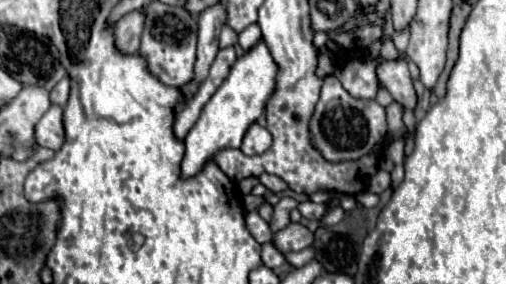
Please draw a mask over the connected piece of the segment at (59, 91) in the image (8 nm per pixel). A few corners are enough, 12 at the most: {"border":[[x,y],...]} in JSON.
{"border":[[69,77],[51,89],[51,103],[63,107],[69,97]]}

